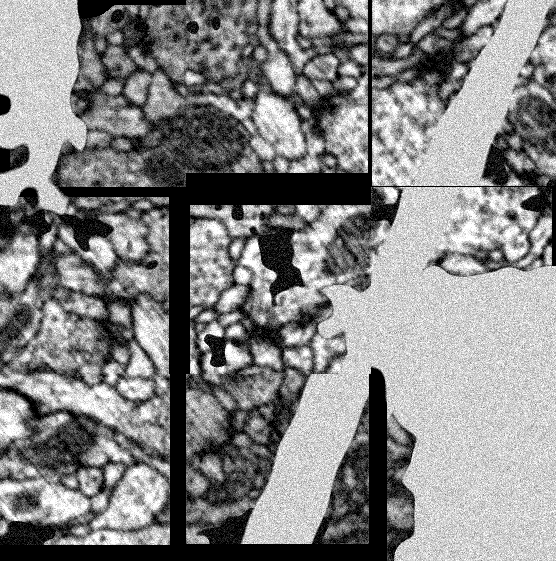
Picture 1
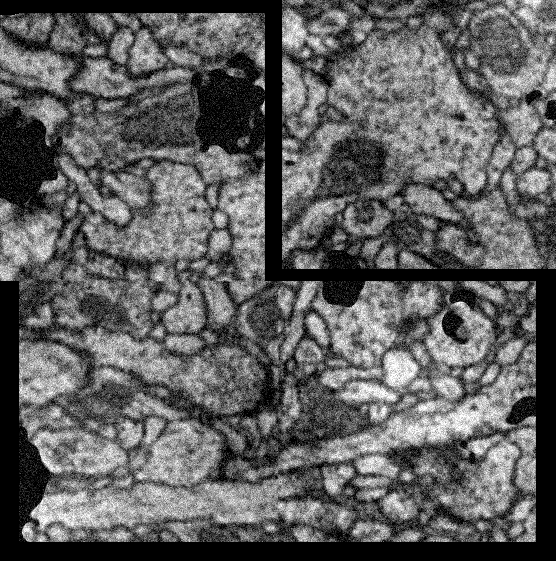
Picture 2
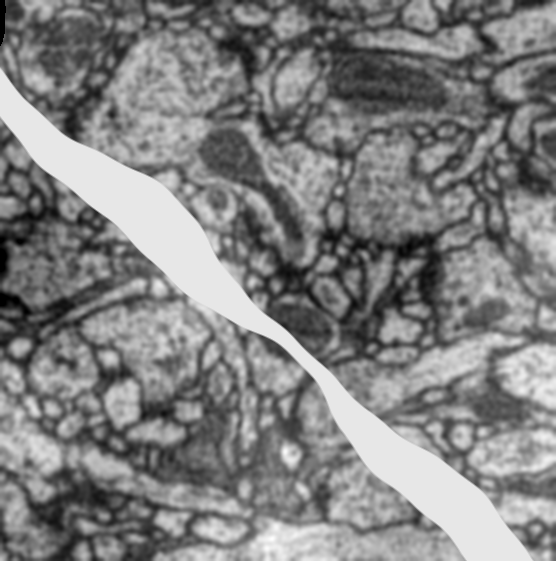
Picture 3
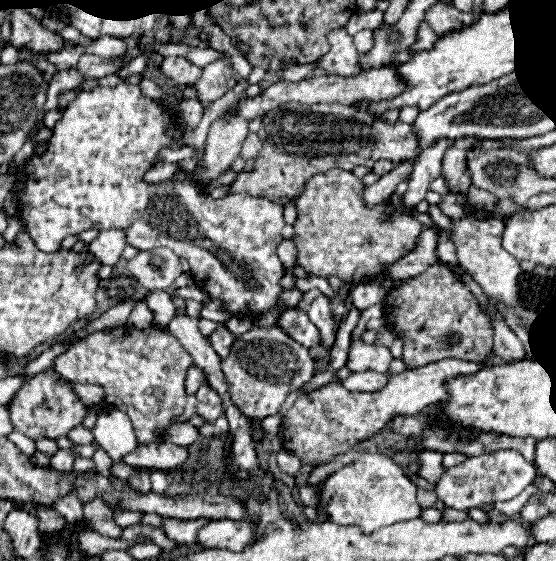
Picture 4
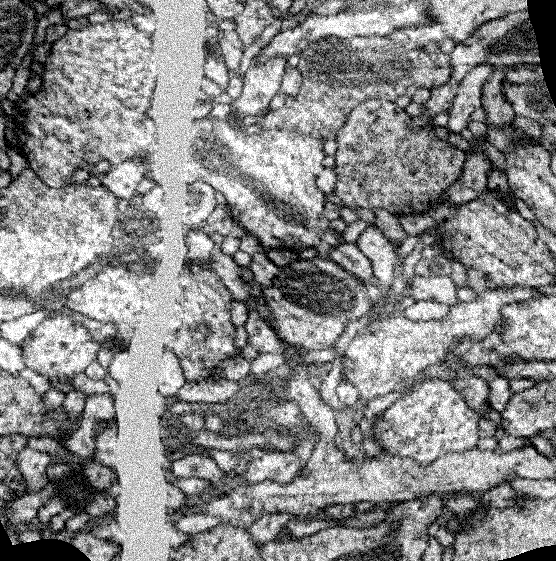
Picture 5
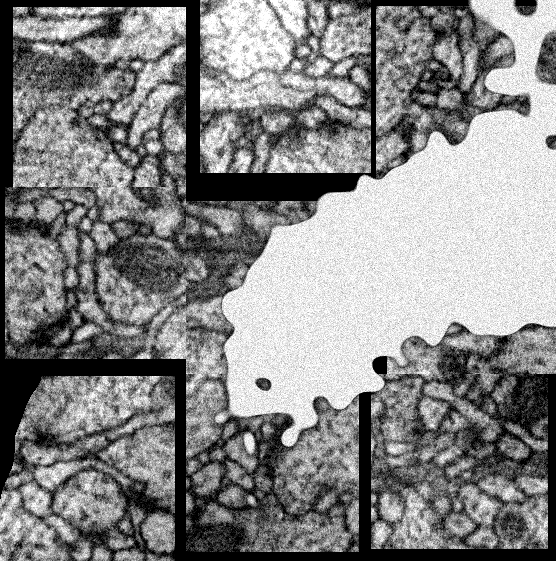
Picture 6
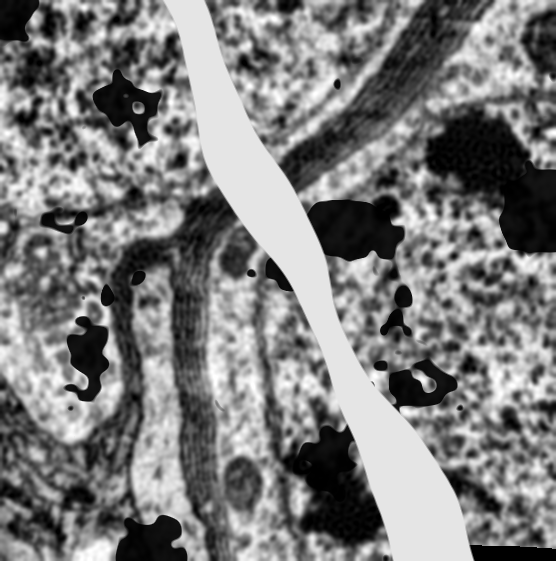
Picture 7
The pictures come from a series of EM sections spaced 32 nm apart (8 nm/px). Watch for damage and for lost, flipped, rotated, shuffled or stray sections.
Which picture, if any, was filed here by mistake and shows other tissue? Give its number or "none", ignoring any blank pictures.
7

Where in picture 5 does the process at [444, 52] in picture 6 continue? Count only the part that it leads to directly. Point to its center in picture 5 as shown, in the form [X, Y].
[215, 67]

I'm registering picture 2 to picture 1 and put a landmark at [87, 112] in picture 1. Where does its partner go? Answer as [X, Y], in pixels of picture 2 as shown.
[74, 75]

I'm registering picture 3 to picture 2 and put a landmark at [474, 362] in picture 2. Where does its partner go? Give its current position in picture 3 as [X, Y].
[50, 394]

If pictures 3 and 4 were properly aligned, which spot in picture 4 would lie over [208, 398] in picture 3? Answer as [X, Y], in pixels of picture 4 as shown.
[197, 421]

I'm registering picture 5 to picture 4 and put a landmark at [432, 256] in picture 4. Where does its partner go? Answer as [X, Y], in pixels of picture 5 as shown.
[482, 184]

